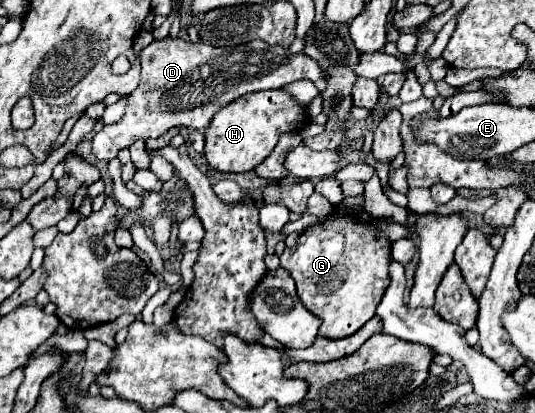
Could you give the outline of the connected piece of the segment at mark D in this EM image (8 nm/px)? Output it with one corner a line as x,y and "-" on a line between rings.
161,39
161,41
153,41
151,45
147,45
141,55
141,83
137,85
137,89
129,95
129,105
127,111
123,115
121,121
117,121
111,127
101,129
99,133
95,133
95,137
91,139
91,151
97,157
97,161
109,161
113,157
117,157
117,151
123,147
129,147
135,139
149,139
149,137
161,137
165,131
169,131
171,127
193,127
193,129
205,129
211,121
211,117
225,107
227,103
231,103
233,99
245,95
245,93
253,93
253,91
267,91
267,89
281,89
285,83
293,83
297,79
311,79
319,91
323,91
323,87
327,85
319,65
315,63
315,59
311,59
305,53
297,53
291,55
287,49
283,47
269,47
267,43
255,39
249,41
245,45
239,47
211,47
205,43
191,43
191,41
183,41
183,39

